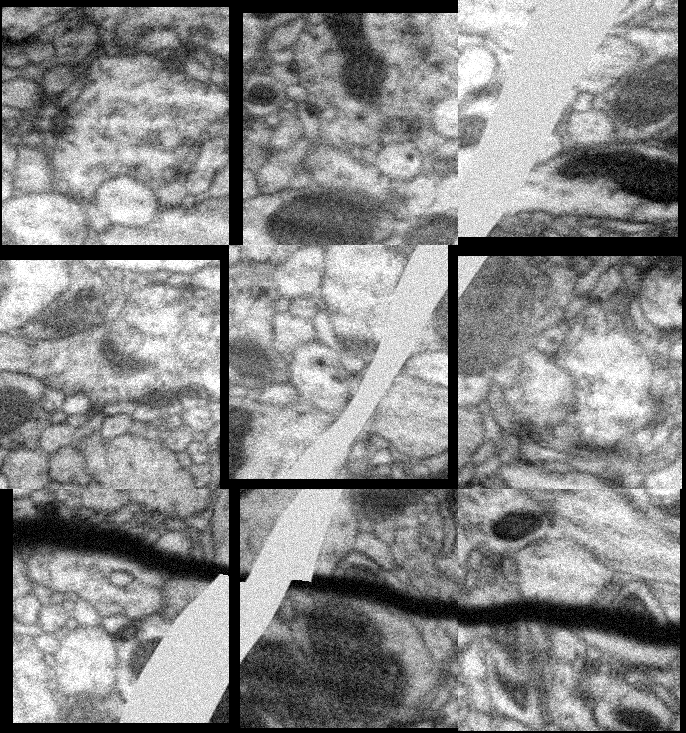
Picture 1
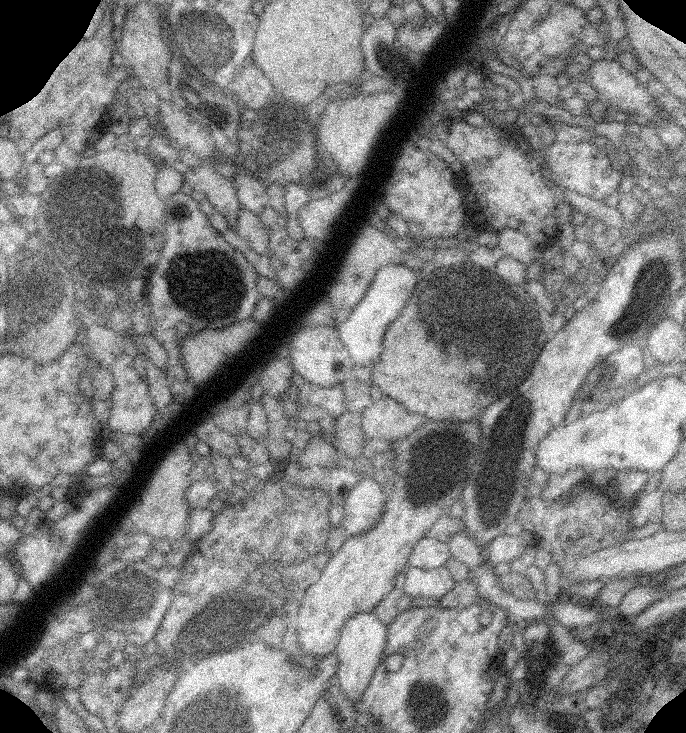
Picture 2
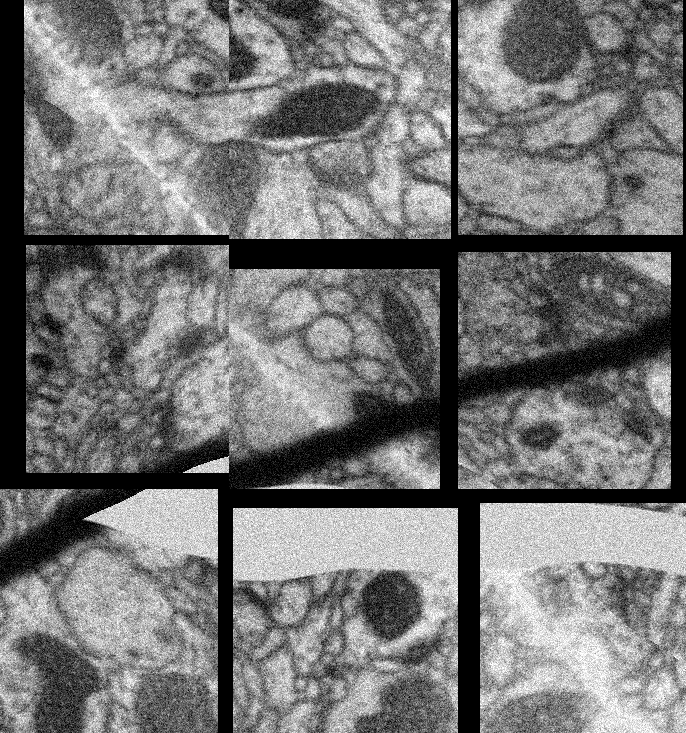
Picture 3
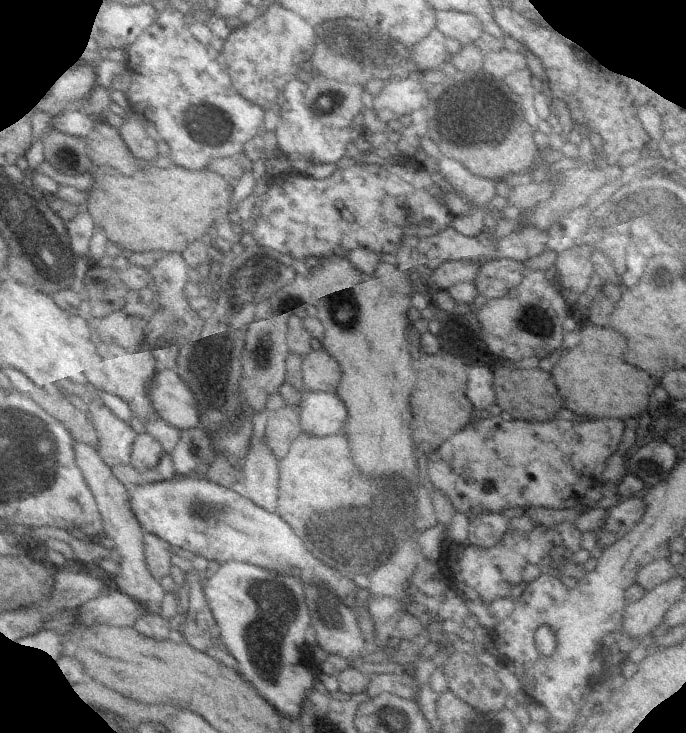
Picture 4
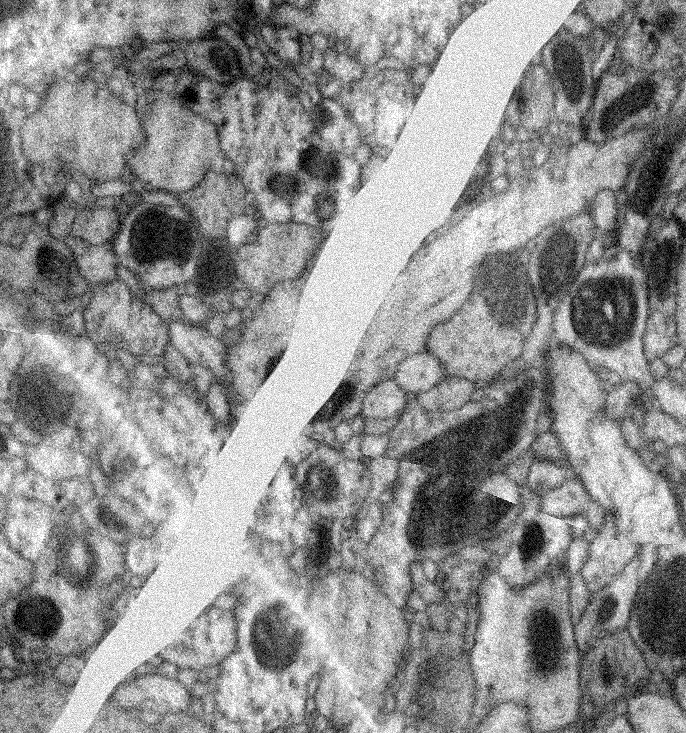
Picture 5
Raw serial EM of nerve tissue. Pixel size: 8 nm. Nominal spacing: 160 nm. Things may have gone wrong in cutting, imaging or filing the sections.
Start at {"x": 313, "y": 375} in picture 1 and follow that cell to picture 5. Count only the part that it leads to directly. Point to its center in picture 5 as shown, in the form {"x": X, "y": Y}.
{"x": 385, "y": 401}

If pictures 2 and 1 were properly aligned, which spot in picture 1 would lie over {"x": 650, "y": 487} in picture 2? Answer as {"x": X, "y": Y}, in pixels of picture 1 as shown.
{"x": 425, "y": 47}

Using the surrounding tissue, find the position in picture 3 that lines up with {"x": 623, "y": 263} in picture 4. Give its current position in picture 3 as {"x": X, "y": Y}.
{"x": 208, "y": 628}

